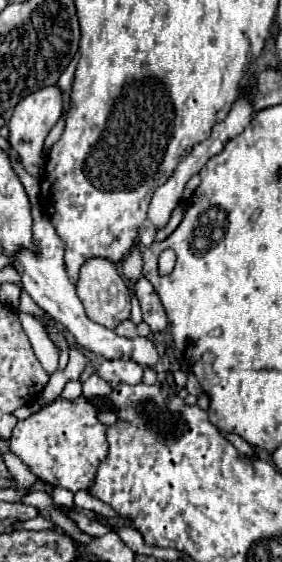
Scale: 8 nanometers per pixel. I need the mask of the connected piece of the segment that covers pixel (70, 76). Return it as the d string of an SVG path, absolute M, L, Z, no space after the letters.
M76 60L71 61L68 67L66 68L66 71L64 71L64 73L62 73L62 75L60 76L57 82L57 86L60 88L62 92L71 89L74 79L74 73L76 70L76 65Z

